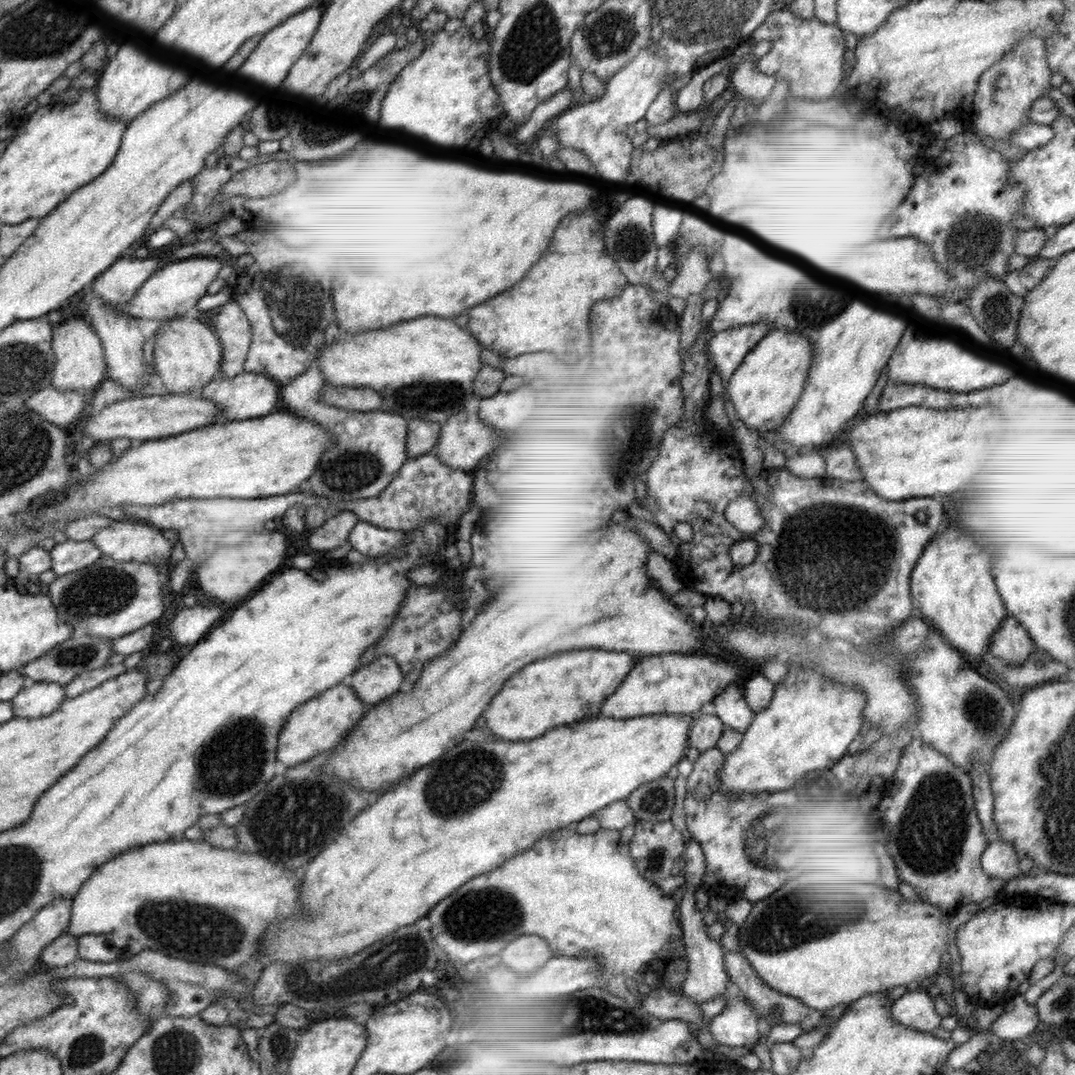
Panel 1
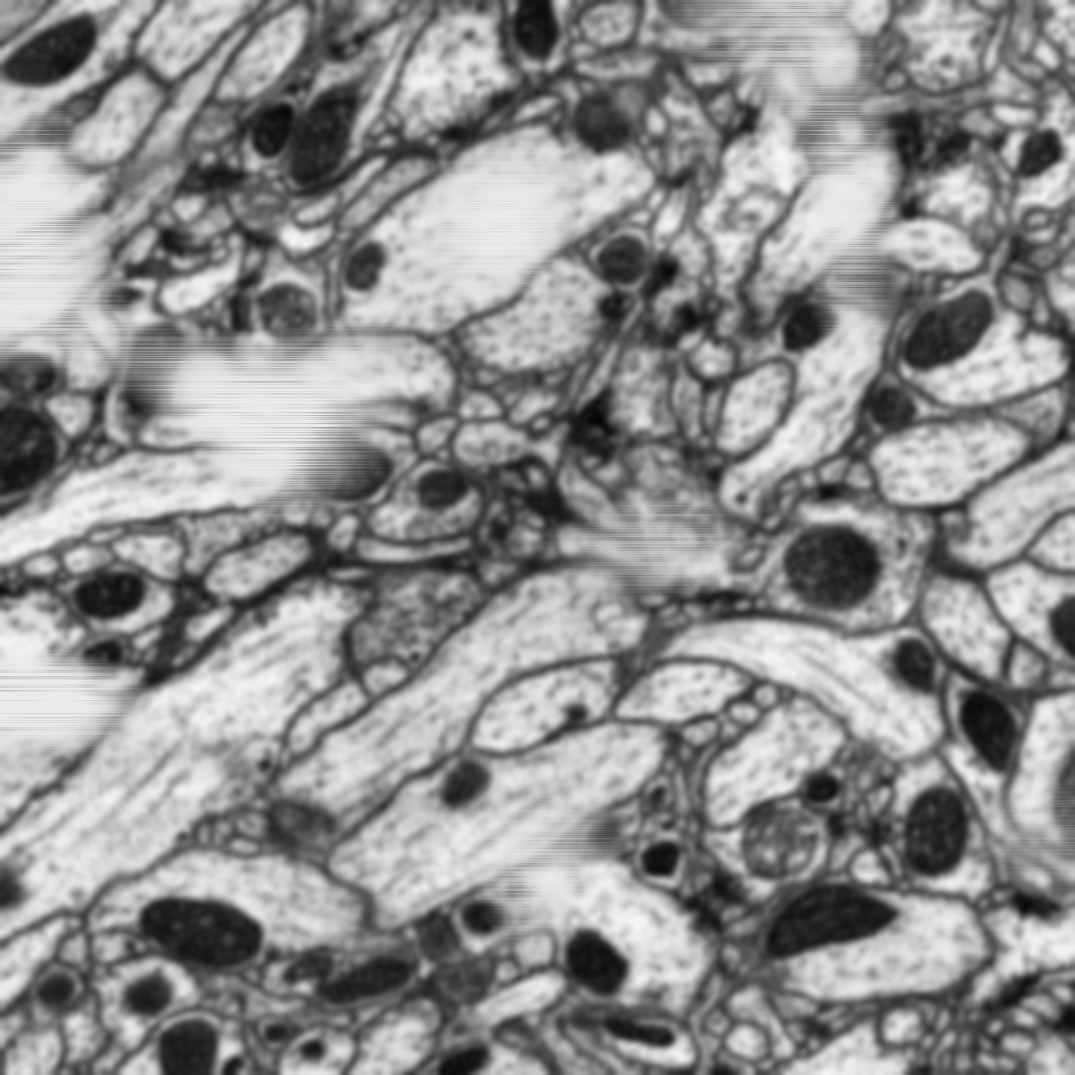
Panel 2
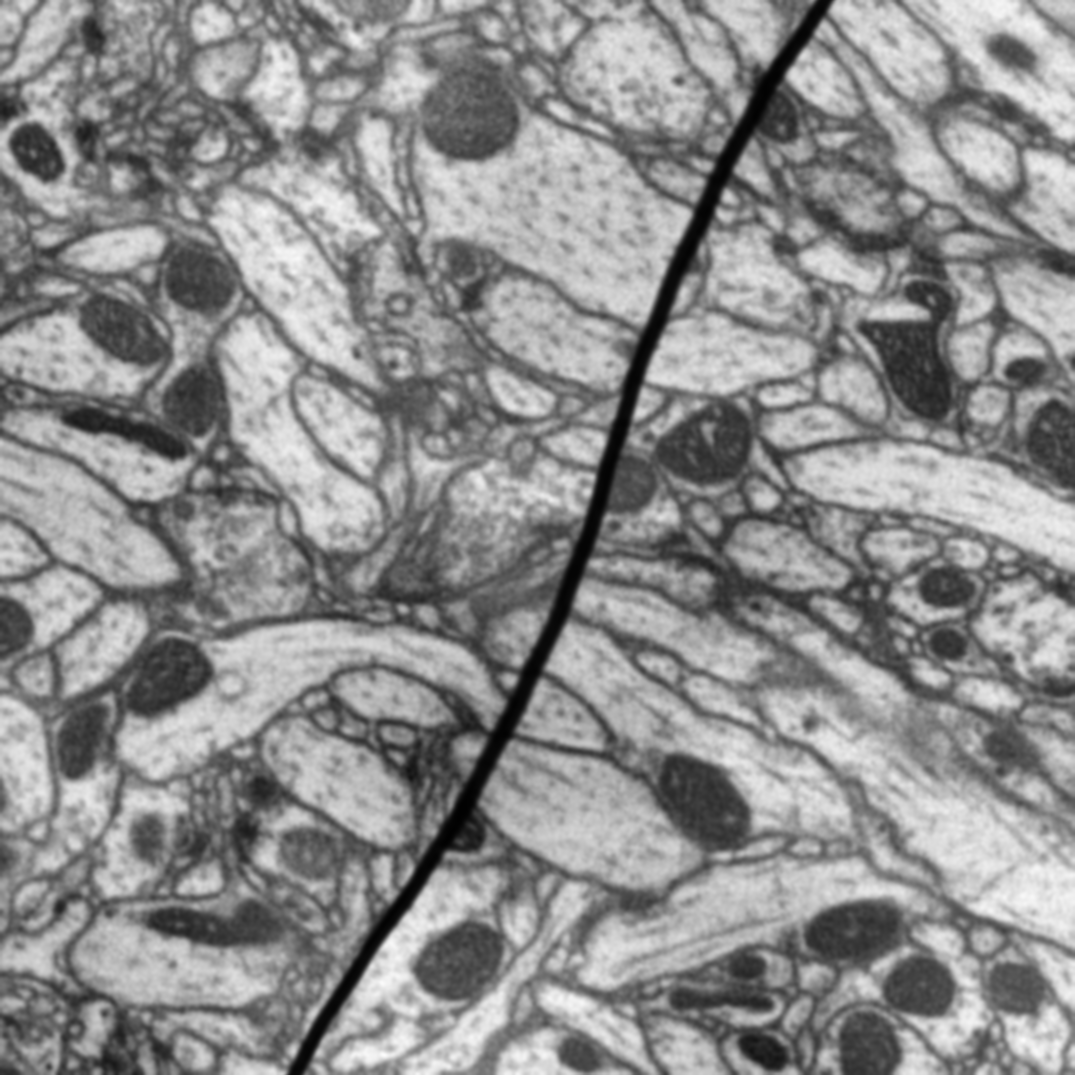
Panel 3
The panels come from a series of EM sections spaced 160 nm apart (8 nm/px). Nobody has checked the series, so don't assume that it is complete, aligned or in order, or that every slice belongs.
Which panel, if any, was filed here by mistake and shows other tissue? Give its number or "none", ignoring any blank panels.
none

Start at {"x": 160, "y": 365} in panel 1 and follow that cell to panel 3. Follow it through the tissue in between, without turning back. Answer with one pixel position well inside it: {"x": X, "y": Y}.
{"x": 848, "y": 383}

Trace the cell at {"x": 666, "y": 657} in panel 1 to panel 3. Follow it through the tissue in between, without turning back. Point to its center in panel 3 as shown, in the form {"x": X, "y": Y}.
{"x": 378, "y": 694}

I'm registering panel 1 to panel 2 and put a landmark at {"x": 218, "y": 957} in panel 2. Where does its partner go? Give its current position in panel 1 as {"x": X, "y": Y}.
{"x": 219, "y": 955}

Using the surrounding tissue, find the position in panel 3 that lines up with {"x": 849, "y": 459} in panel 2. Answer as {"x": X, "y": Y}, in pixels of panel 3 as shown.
{"x": 230, "y": 461}

